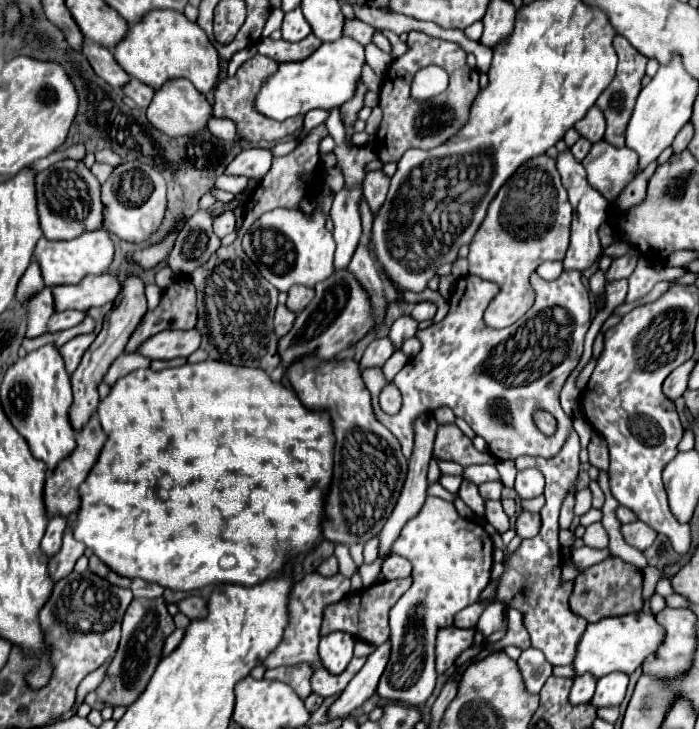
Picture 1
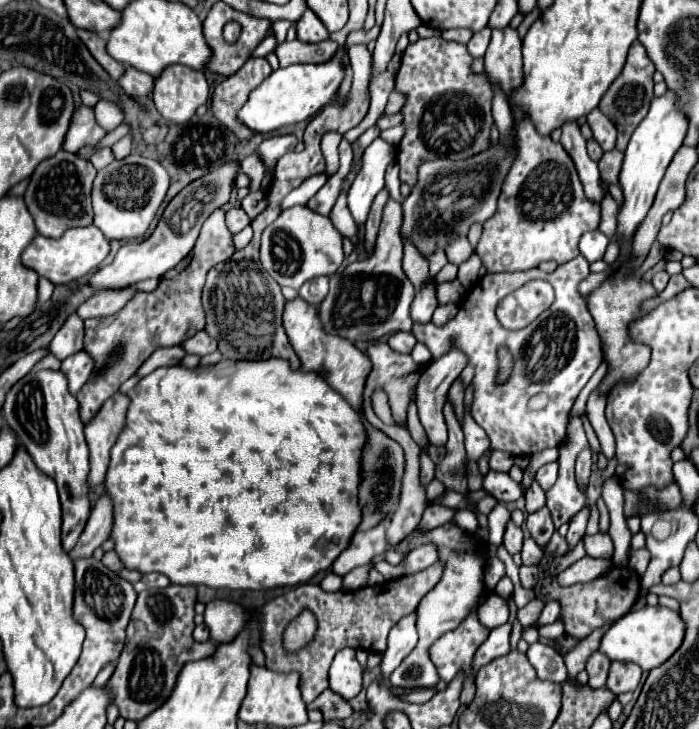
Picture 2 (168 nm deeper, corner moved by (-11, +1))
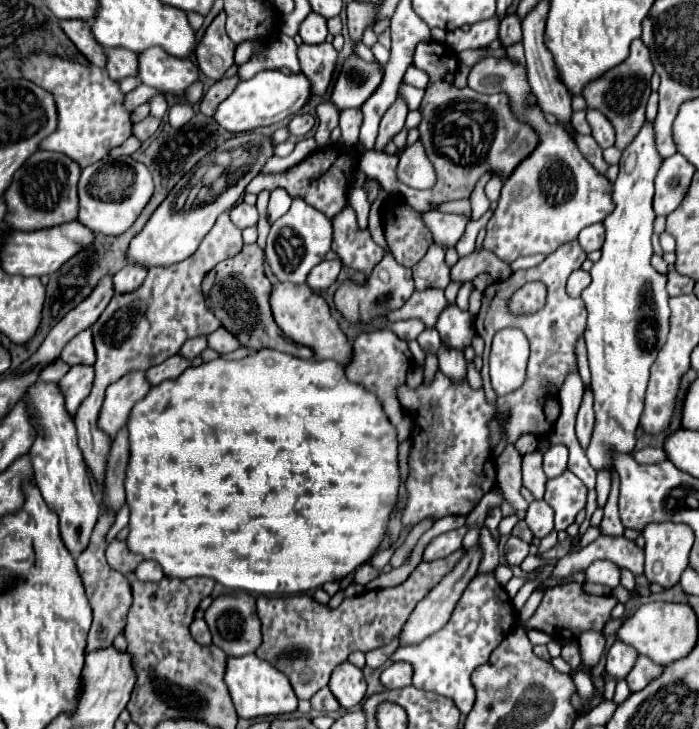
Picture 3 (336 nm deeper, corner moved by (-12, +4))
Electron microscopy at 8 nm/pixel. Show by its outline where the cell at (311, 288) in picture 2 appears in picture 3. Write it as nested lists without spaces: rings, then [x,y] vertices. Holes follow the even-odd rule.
[[[324,260],[324,262],[320,262],[320,266],[310,270],[310,274],[306,278],[306,284],[314,292],[324,292],[330,284],[334,284],[334,280],[338,278],[340,268],[342,268],[340,260]]]

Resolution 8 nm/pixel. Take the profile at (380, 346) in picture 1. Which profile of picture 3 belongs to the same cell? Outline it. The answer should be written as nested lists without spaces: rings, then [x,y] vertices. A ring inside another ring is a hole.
[[[402,320],[402,322],[394,322],[394,324],[390,326],[390,330],[392,330],[398,338],[402,338],[402,340],[406,340],[406,342],[412,342],[412,340],[416,340],[418,334],[424,330],[424,324],[422,324],[420,320]]]

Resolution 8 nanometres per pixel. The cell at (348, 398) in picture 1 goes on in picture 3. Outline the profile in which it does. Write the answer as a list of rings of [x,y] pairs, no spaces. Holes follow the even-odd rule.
[[[276,284],[272,290],[272,300],[270,300],[274,320],[282,328],[282,332],[294,340],[296,344],[308,346],[314,350],[316,360],[336,360],[340,366],[348,366],[352,360],[352,342],[346,338],[346,334],[340,330],[338,322],[334,320],[328,304],[324,298],[316,292],[312,292],[306,284],[304,286],[294,286],[294,284]]]

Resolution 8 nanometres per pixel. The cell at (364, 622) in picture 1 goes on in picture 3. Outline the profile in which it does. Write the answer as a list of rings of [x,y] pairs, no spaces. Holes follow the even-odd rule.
[[[460,548],[448,558],[422,562],[416,566],[406,582],[392,588],[366,590],[358,596],[344,598],[338,608],[320,604],[310,594],[258,596],[256,606],[264,640],[256,650],[256,656],[284,672],[290,678],[292,688],[300,700],[310,700],[312,694],[328,684],[334,666],[344,662],[352,652],[370,652],[392,642],[392,638],[400,634],[400,628],[408,620],[408,614],[416,606],[416,602],[424,598],[464,554],[466,550]]]

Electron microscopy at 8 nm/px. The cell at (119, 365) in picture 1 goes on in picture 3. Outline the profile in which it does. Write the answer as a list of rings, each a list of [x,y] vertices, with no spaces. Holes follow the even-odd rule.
[[[198,336],[198,338],[190,338],[188,342],[184,342],[184,346],[180,348],[178,356],[186,358],[186,360],[194,360],[202,350],[206,348],[206,336]]]

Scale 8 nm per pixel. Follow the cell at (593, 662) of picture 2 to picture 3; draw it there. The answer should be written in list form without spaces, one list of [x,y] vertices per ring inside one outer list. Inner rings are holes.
[[[584,632],[578,642],[582,650],[582,666],[592,670],[594,666],[598,666],[602,654],[606,652],[606,640],[600,632]]]

